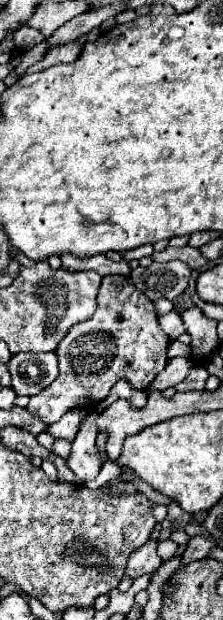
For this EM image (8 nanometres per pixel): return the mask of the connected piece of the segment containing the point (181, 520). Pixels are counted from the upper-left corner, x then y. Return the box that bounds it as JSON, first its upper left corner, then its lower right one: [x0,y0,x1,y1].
[161,501,191,531]

